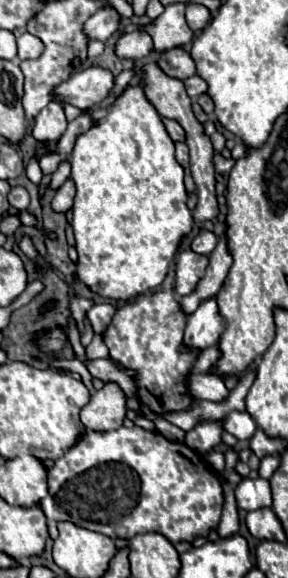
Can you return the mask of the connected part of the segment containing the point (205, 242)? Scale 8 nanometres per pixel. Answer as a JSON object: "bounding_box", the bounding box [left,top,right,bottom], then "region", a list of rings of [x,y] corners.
{"bounding_box":[190,230,218,256],"region":[[[200,230],[200,232],[192,238],[190,248],[192,248],[194,252],[198,252],[198,254],[208,256],[208,254],[216,248],[216,244],[218,244],[218,238],[216,238],[210,230]]]}

